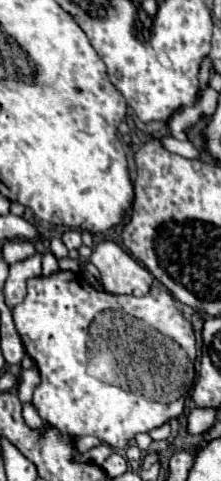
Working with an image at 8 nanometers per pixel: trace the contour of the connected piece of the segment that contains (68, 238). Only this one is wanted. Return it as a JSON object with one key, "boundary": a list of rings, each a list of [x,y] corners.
{"boundary":[[[71,229],[71,231],[65,231],[63,233],[63,243],[67,249],[79,249],[83,243],[81,243],[81,233],[77,229]]]}

